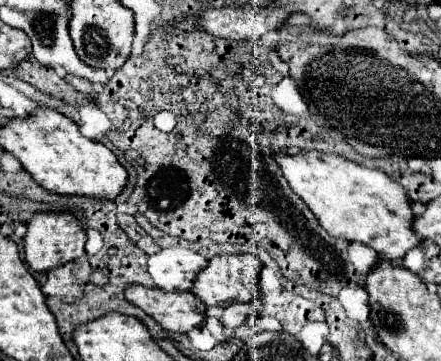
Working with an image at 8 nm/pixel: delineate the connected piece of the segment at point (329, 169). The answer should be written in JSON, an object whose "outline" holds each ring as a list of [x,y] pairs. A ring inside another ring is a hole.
{"outline":[[[301,151],[297,155],[277,153],[275,161],[291,189],[307,203],[329,235],[369,245],[389,261],[403,259],[409,249],[421,245],[421,239],[413,231],[415,215],[407,189],[389,179],[381,169],[367,169],[345,157],[321,151]]]}

